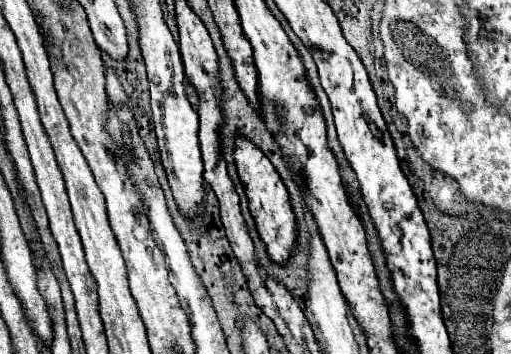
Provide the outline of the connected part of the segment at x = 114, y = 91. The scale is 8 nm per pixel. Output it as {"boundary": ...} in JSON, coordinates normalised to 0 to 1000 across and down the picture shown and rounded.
{"boundary":[[[209,195],[209,201],[205,201],[205,218],[209,218],[209,268],[213,268],[213,285],[217,285],[221,297],[252,297],[252,302],[256,302],[256,285],[252,285],[252,274],[245,268],[245,257],[241,257],[241,246],[237,246],[237,229],[233,229],[233,218],[225,212],[225,201],[221,201],[221,195]]]}

